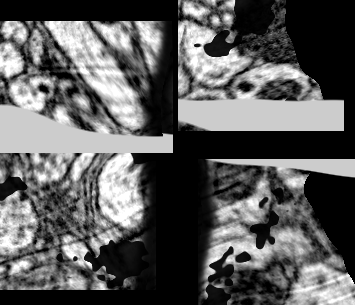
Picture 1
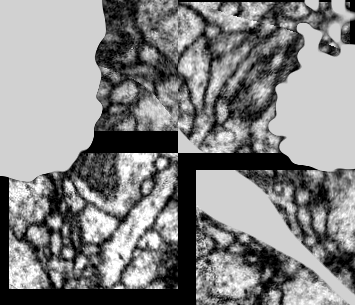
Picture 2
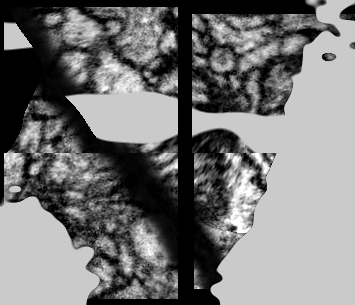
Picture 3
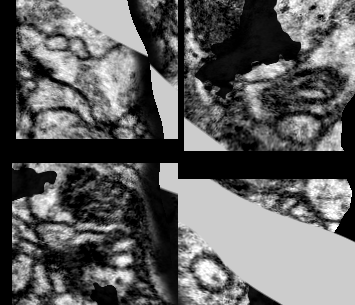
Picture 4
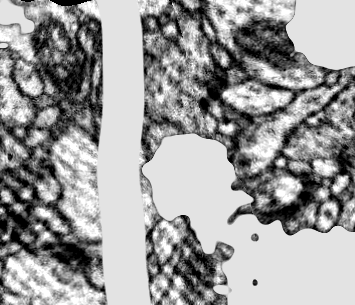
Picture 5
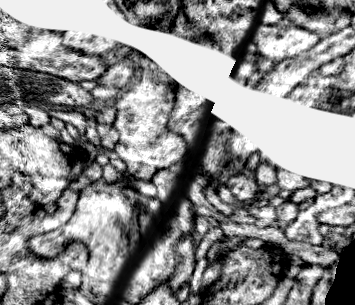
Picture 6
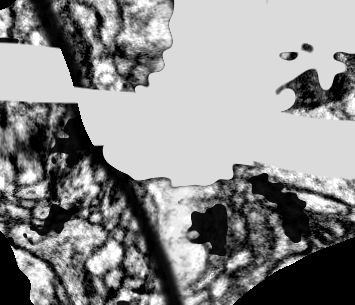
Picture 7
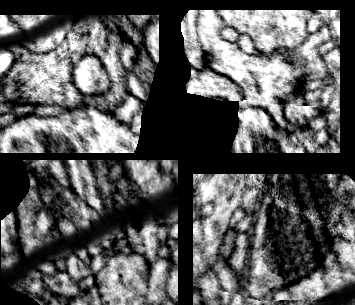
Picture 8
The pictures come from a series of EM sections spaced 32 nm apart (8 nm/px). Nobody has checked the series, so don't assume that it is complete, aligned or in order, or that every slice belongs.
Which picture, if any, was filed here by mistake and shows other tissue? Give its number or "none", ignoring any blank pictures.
1

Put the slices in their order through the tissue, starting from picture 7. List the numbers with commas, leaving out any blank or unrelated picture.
7, 8, 4, 3, 5, 6, 2

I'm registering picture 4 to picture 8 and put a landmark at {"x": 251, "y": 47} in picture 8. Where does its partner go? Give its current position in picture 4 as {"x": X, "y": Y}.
{"x": 85, "y": 51}

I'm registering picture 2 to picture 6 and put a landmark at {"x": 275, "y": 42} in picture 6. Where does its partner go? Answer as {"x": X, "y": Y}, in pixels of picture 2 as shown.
{"x": 86, "y": 227}

